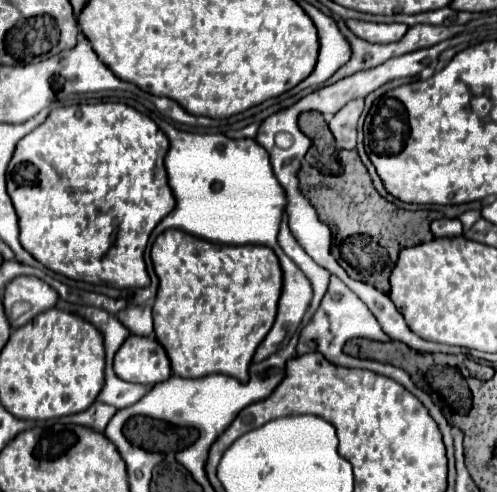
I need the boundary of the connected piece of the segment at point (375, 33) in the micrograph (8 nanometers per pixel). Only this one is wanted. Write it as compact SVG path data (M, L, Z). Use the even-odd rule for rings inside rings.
M348 20L346 22L356 36L368 40L368 42L396 42L404 36L408 30L406 24L374 24L374 22L362 22L362 20Z

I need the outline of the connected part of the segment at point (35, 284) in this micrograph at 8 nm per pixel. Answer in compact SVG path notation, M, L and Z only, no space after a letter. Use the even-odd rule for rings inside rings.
M18 276L6 286L4 308L6 308L6 314L10 316L10 308L14 302L30 304L28 312L24 312L22 316L12 320L12 328L18 328L18 326L26 324L28 320L32 320L36 314L52 308L56 304L56 300L58 300L56 290L52 290L44 280L40 280L36 276Z

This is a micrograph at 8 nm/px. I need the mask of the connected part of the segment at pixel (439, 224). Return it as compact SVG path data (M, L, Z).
M442 218L432 222L432 234L436 238L448 238L448 236L462 236L462 224L458 218Z

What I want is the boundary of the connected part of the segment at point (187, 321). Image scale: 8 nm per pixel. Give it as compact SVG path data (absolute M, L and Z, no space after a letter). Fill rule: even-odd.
M166 230L152 244L152 262L160 278L154 304L154 334L166 348L174 374L200 378L206 374L228 374L248 382L248 368L258 344L270 332L282 292L282 268L268 246L222 246L196 238L182 230Z

